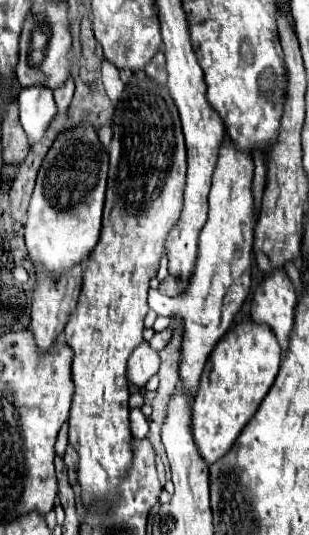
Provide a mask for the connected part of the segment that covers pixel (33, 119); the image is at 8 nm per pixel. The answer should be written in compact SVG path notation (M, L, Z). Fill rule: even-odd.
M43 86L25 88L19 92L17 102L19 102L19 112L21 112L21 126L29 142L37 144L39 140L43 140L51 120L57 114L53 92Z

